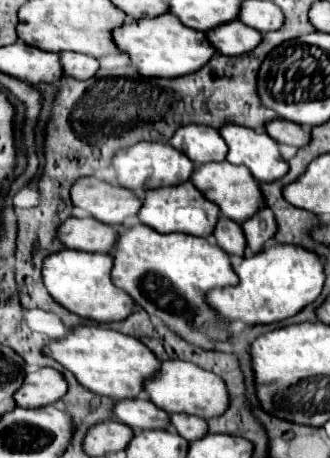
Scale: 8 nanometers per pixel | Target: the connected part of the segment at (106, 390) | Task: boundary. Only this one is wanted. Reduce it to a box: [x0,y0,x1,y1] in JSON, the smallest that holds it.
[46,326,160,400]

